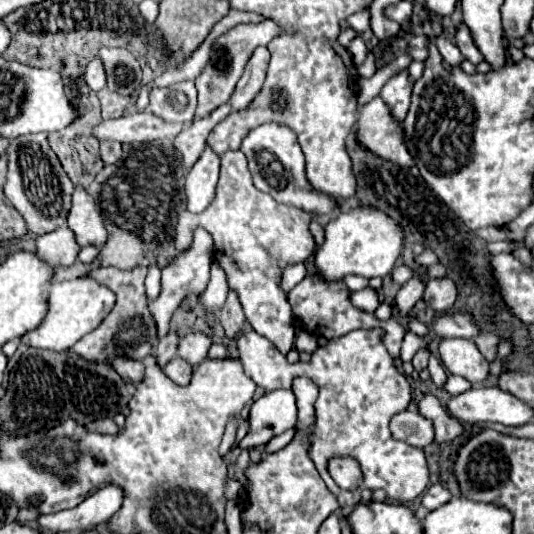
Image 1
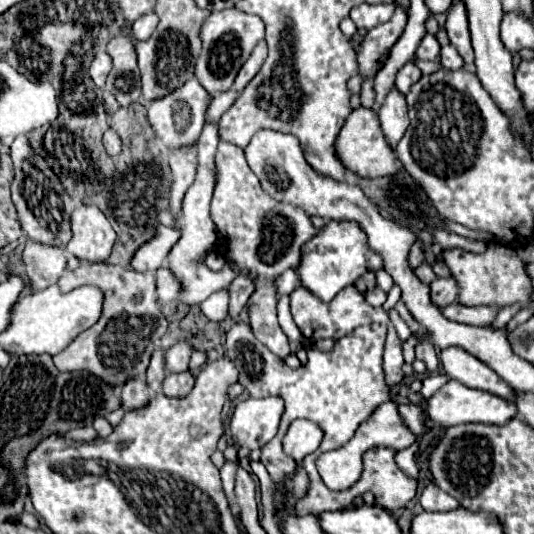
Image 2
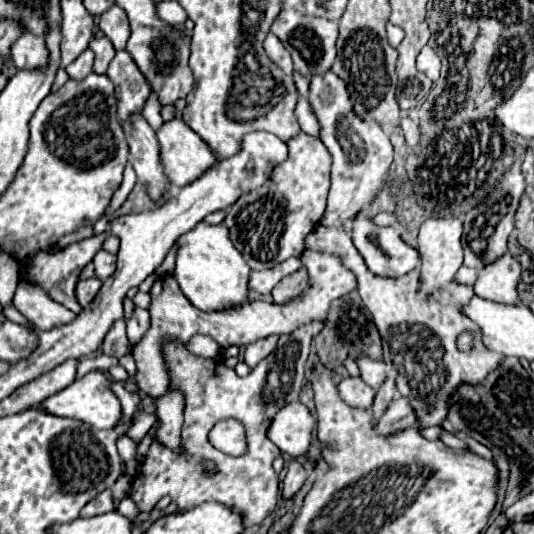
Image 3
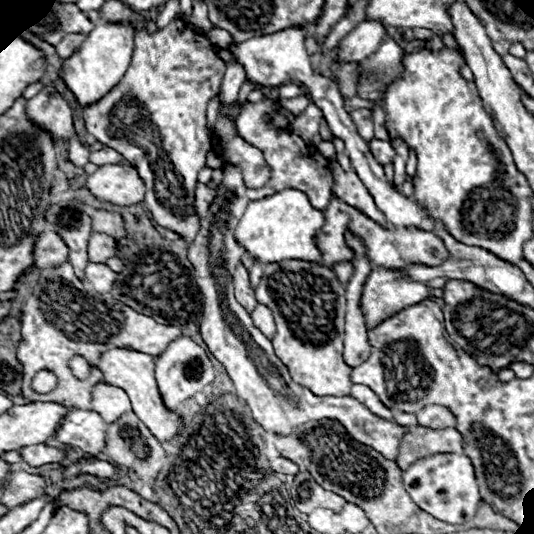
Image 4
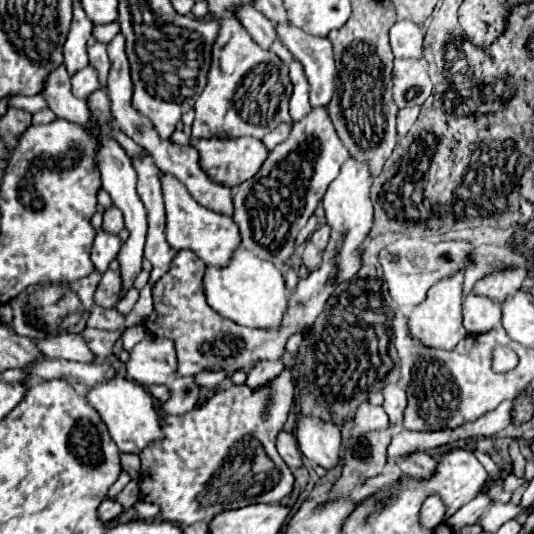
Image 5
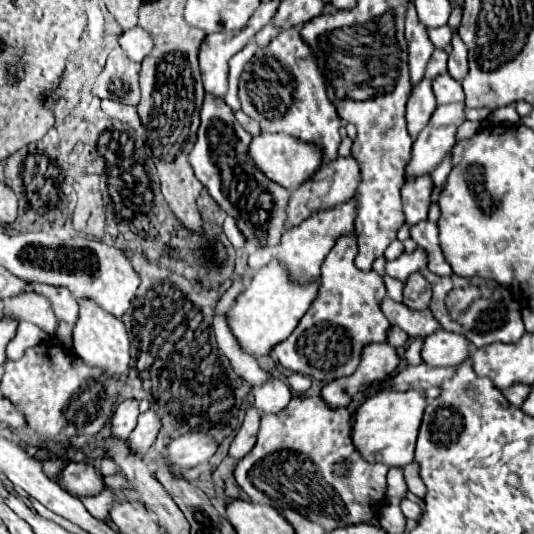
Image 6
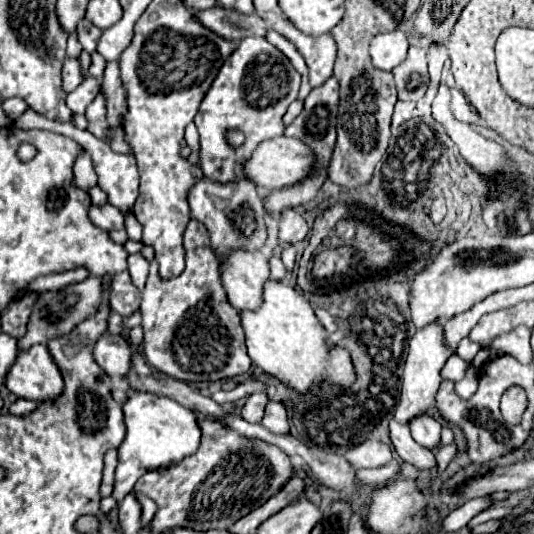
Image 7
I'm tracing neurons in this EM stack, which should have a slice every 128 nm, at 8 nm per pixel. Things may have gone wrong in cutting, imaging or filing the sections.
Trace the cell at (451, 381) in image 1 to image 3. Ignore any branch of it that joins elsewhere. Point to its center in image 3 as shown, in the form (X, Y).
(130, 402)

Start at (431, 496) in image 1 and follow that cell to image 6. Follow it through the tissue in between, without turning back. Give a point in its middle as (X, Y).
(411, 511)

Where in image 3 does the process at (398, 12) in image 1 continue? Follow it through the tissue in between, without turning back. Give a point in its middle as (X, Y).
(170, 12)

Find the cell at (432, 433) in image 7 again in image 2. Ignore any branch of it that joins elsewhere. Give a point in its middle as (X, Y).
(177, 358)

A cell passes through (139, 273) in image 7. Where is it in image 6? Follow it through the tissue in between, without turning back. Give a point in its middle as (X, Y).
(394, 289)

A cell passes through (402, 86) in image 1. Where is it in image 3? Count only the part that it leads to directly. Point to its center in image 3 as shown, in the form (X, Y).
(142, 139)

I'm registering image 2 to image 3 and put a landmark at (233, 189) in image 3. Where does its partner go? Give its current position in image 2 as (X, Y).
(300, 189)

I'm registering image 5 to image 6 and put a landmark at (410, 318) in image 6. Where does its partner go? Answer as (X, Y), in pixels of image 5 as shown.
(123, 318)

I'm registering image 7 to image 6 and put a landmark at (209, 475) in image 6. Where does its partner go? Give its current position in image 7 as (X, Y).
(324, 475)

